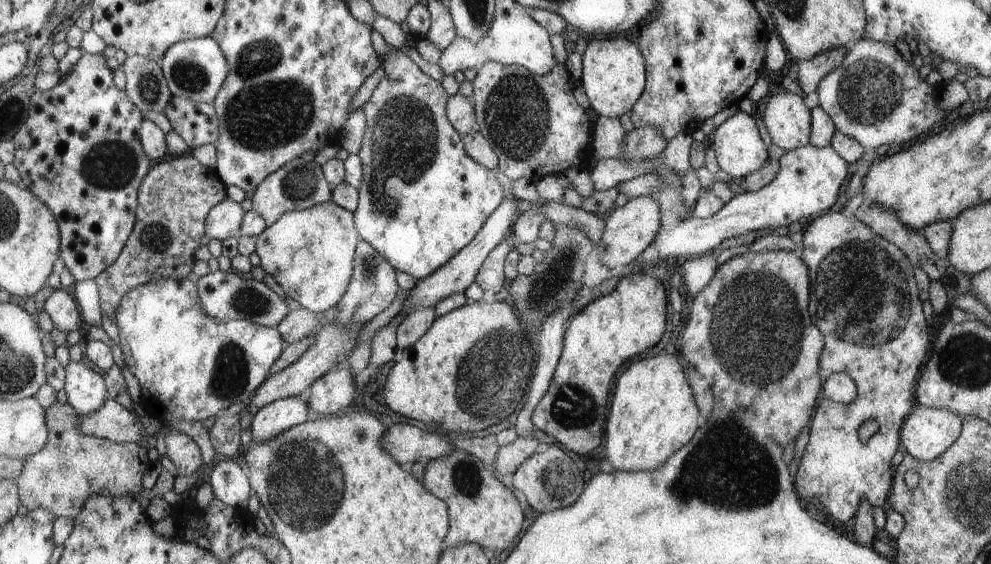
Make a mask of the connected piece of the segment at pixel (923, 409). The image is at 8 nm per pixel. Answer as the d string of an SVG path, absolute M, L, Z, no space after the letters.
M920 405L903 424L902 450L924 462L934 460L956 442L962 424L956 413Z

